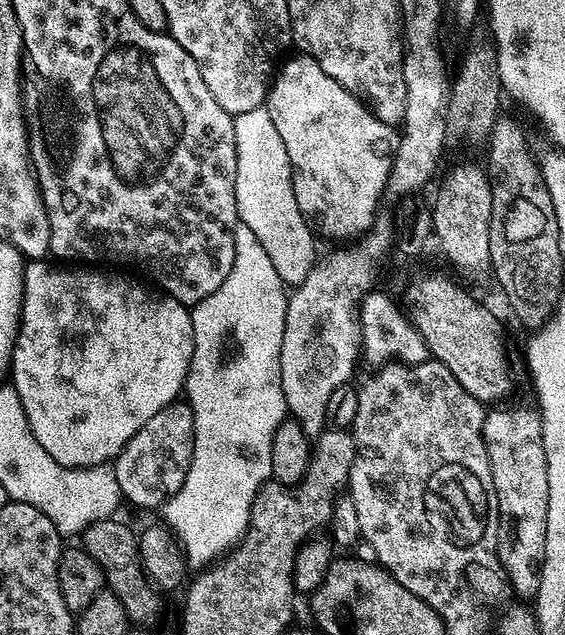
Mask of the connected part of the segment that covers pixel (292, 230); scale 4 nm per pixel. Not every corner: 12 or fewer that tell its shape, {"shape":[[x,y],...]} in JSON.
{"shape":[[266,107],[234,117],[238,219],[282,283],[316,259],[284,138]]}

